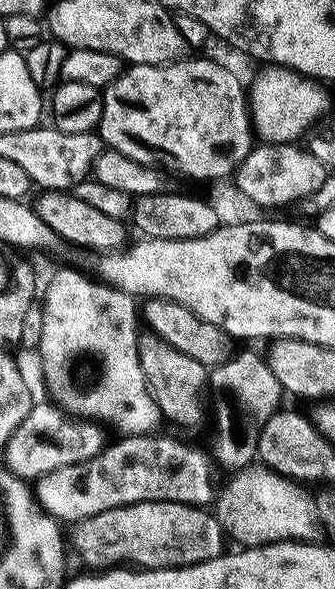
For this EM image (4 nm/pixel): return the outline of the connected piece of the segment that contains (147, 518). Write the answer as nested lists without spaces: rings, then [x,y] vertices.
[[[134,503],[128,507],[114,507],[105,513],[82,520],[87,539],[79,543],[87,558],[88,568],[111,569],[116,565],[134,565],[139,569],[162,569],[164,567],[192,567],[224,554],[225,532],[210,510],[193,507],[190,503]]]

